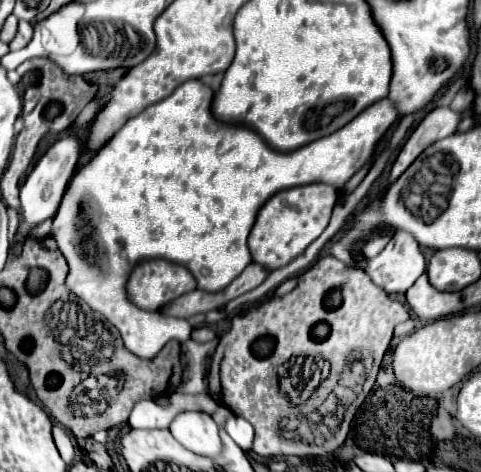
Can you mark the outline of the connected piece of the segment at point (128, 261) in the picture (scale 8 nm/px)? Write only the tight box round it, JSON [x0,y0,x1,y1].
[52,81,398,359]

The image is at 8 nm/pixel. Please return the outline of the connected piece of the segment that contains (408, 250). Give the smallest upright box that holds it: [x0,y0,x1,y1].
[366,229,426,293]

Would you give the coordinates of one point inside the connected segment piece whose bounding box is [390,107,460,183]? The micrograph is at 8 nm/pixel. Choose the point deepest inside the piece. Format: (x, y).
(439, 123)

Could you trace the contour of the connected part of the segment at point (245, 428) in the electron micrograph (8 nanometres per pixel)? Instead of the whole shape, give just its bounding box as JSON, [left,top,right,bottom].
[224,415,254,451]

